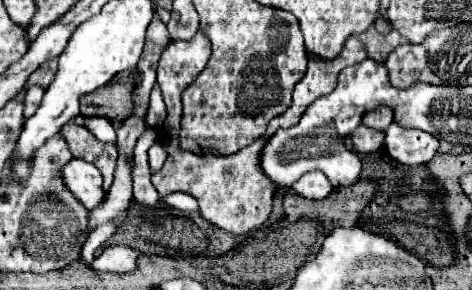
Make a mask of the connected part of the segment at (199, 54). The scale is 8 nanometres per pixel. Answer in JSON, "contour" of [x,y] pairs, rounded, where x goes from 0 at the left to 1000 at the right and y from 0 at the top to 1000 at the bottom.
{"contour":[[[415,110],[415,124],[407,138],[364,138],[335,214],[335,290],[343,303],[343,331],[347,331],[347,359],[356,379],[356,400],[347,414],[347,448],[356,462],[377,462],[381,448],[381,407],[386,407],[386,303],[394,303],[394,290],[407,283],[411,255],[419,255],[432,228],[436,207],[445,193],[445,138],[436,138],[436,124],[428,110]]]}

